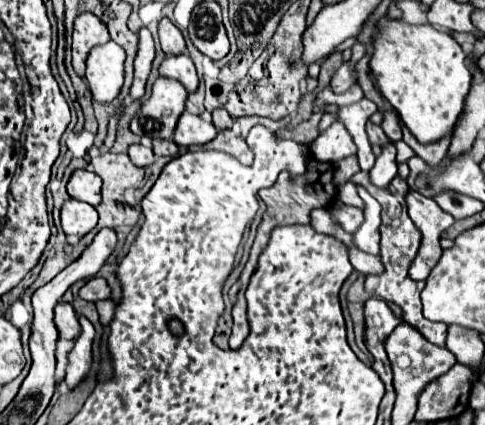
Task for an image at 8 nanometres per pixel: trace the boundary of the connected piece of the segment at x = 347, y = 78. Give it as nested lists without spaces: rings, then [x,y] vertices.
[[[344,61],[344,63],[340,65],[340,69],[336,71],[336,75],[332,77],[330,87],[332,87],[334,93],[344,93],[344,91],[348,91],[352,85],[356,85],[356,83],[358,83],[358,71],[350,67],[350,61]]]

